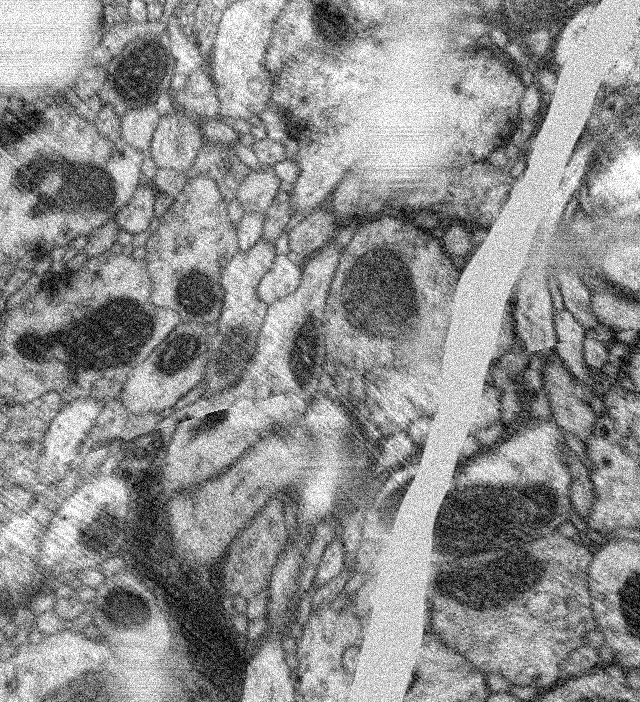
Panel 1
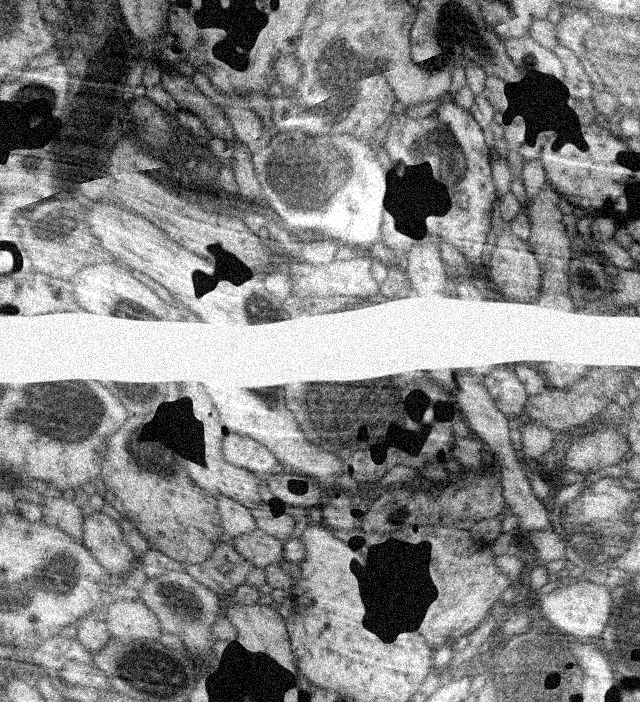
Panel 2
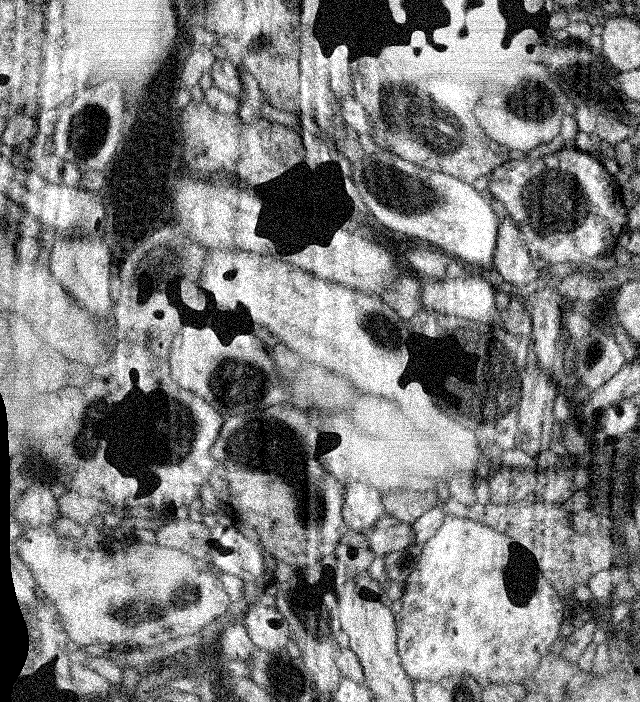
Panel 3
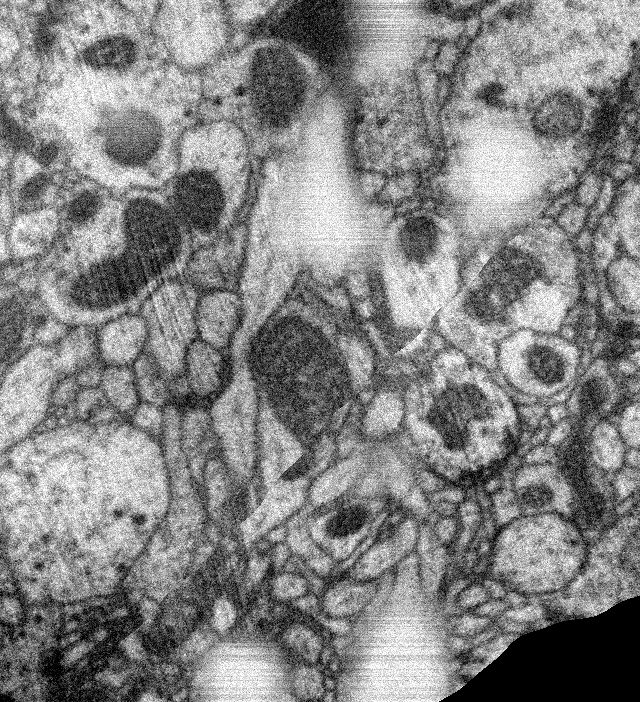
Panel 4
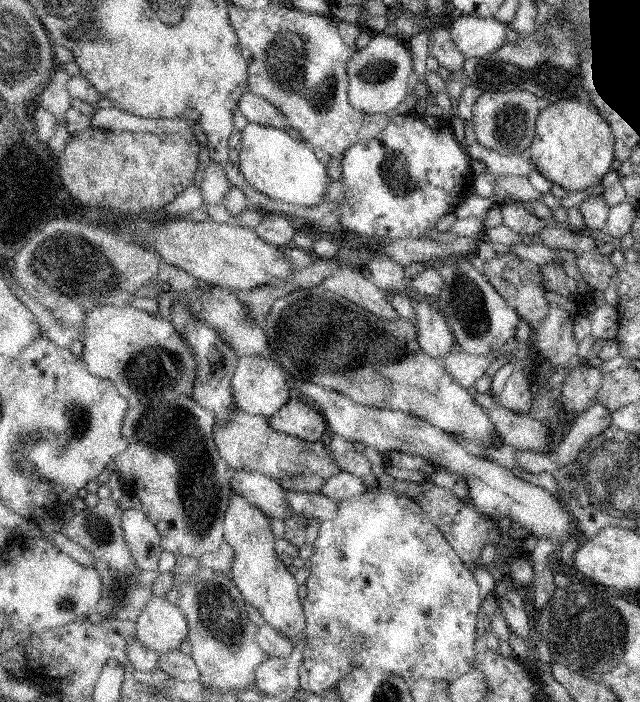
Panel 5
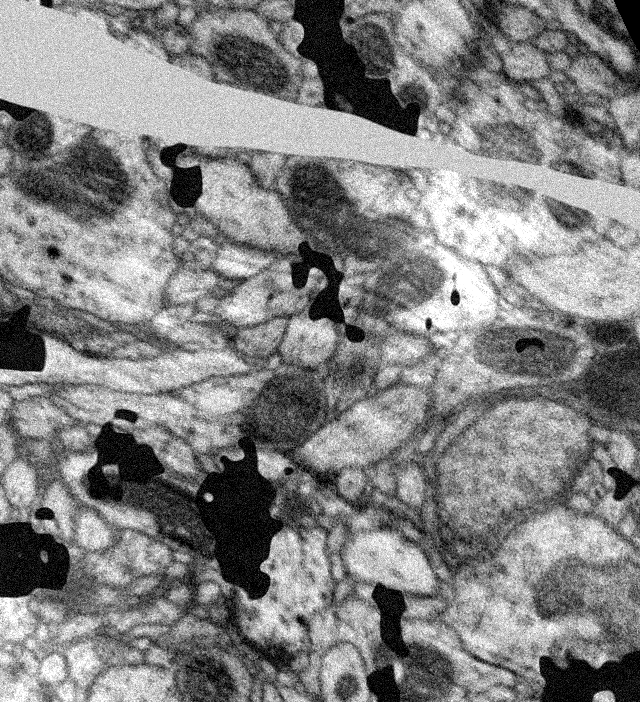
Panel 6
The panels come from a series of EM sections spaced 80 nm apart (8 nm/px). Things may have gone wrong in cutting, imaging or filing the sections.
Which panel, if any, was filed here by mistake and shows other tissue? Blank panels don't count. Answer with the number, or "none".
none

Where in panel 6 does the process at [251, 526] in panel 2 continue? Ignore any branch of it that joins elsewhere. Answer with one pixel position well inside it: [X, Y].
[233, 261]

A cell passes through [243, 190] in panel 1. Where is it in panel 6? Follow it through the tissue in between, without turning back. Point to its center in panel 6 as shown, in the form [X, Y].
[187, 285]

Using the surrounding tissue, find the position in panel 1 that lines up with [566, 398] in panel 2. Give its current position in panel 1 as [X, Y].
[616, 312]

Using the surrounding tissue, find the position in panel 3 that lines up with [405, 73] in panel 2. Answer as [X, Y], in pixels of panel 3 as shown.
[508, 126]

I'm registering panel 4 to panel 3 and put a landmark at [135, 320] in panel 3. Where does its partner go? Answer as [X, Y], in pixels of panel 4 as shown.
[218, 66]

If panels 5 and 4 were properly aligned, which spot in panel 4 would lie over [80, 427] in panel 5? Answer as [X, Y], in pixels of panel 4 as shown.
[122, 149]

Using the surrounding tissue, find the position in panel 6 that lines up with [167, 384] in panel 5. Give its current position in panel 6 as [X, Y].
[403, 272]

